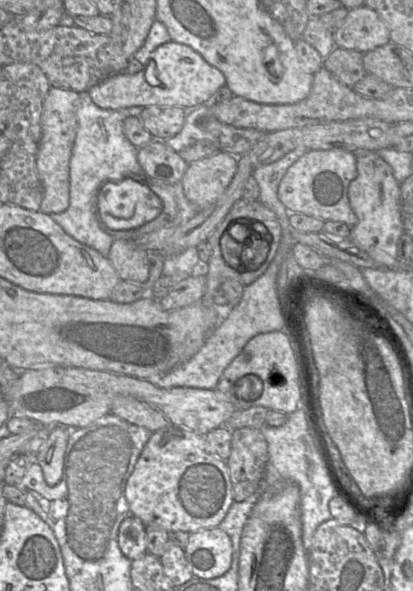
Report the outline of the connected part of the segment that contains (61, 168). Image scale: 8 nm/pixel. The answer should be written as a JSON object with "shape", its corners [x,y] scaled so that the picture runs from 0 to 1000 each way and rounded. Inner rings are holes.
{"shape":[[[121,147],[104,173],[87,288],[102,313],[102,342],[94,357],[114,364],[150,360],[167,350],[167,277],[186,227],[191,178],[191,157],[138,147]]]}

